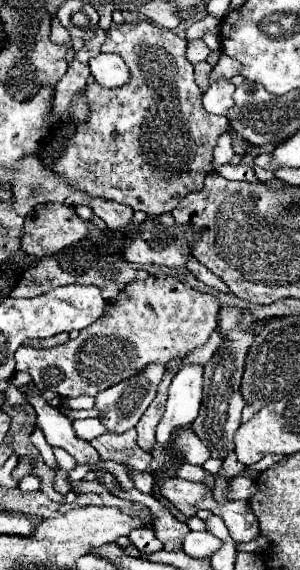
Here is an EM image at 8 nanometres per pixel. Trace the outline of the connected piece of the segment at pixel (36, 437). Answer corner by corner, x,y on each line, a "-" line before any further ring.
36,428
30,435
32,444
39,450
46,465
57,470
52,447
46,442
43,432

